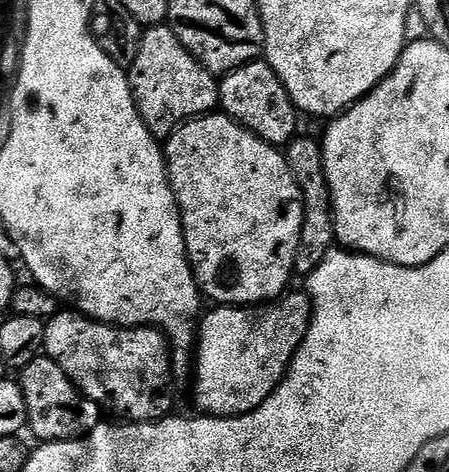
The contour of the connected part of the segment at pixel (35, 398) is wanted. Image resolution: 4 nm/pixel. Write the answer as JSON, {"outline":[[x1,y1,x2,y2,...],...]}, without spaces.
{"outline":[[45,354,37,356,32,362,28,362,26,368,21,369,20,383,24,394,24,406,28,406,28,414,26,415,28,432,35,436,35,441,80,440,84,436,89,436,99,424,103,423,103,409,99,408,96,402,92,402,92,398,83,394,70,381,68,374,64,374,64,370,60,370,60,366,56,366,56,362]]}

